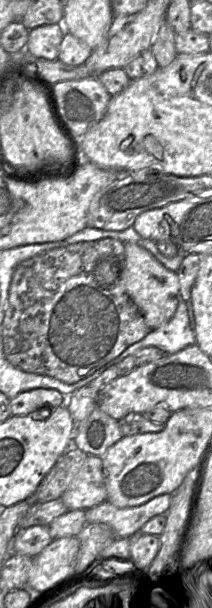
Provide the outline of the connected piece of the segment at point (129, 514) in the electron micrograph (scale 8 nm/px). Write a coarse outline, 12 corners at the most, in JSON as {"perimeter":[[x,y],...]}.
{"perimeter":[[172,494],[119,508],[108,501],[85,509],[87,523],[105,523],[133,537],[165,514]]}

